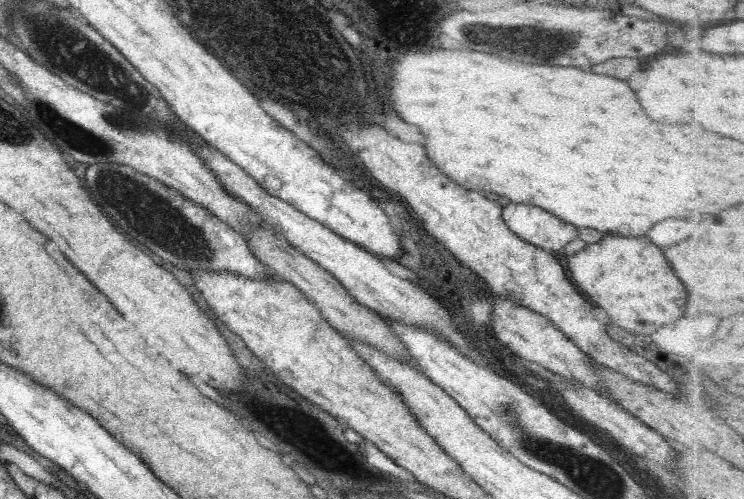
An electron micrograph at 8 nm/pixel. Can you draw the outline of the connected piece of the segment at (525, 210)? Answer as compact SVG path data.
M510 202L500 215L515 236L549 254L557 255L557 250L571 242L579 230L533 204Z

